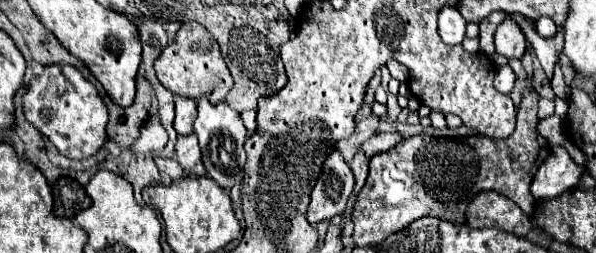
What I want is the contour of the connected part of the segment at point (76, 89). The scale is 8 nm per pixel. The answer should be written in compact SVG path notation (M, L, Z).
M69 64L47 66L39 78L33 78L23 96L23 106L25 118L67 158L89 158L97 154L107 142L107 106L101 100L97 88Z

